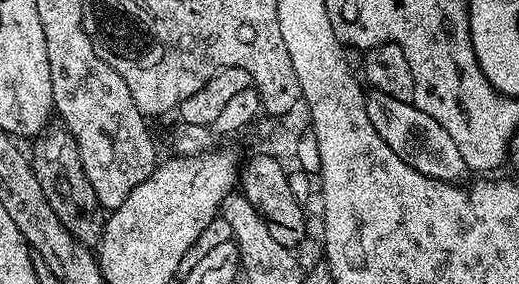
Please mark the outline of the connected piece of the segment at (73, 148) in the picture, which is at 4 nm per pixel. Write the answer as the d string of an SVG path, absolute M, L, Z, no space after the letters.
M51 127L34 145L35 154L32 152L29 160L35 169L37 183L41 183L41 191L45 191L45 199L49 199L49 207L53 207L62 225L82 245L98 246L103 237L105 213L85 173L77 139L66 127Z

